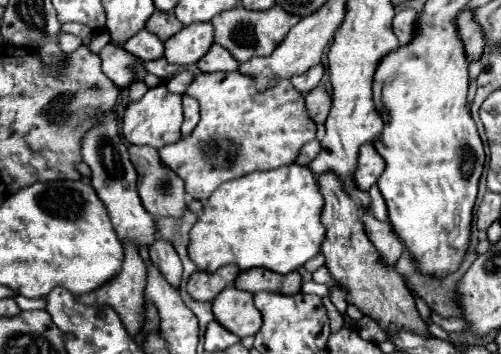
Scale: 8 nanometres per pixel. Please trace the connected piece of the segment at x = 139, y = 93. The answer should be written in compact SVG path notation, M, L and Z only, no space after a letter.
M134 80L129 86L129 103L140 100L148 89L143 81Z

